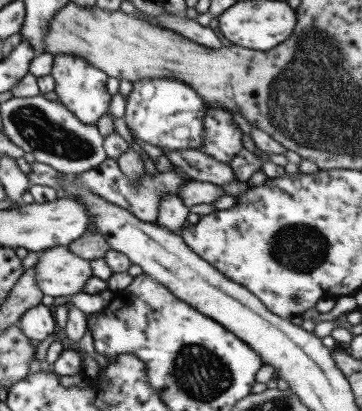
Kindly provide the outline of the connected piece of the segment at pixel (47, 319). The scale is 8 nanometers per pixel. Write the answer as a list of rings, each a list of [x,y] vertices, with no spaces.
[[[42,303],[30,308],[18,321],[18,327],[29,339],[41,342],[58,330],[55,320],[54,308]]]

